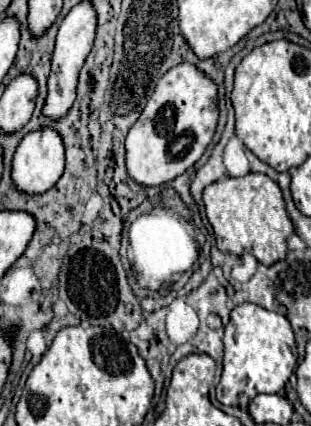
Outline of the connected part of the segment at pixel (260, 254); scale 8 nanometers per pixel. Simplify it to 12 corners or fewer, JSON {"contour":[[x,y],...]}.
{"contour":[[248,173],[204,189],[216,245],[264,265],[294,233],[278,183]]}

